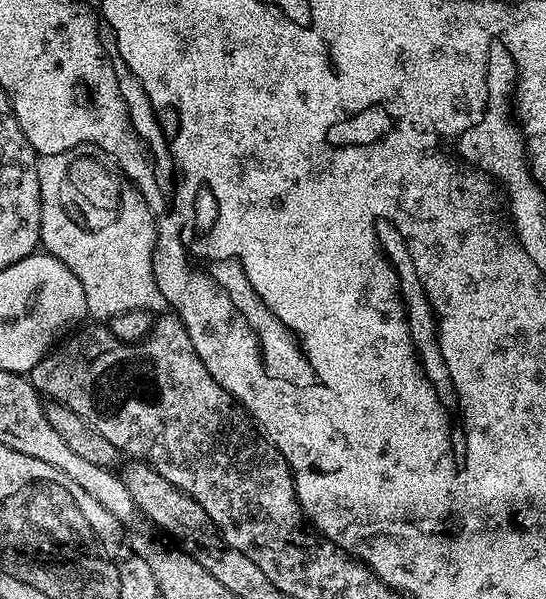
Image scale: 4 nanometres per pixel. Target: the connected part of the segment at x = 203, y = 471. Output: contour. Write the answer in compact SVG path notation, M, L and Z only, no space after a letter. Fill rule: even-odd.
M176 315L166 316L159 316L155 320L154 328L141 343L117 341L110 334L109 328L106 327L83 328L81 331L75 332L61 347L47 353L43 361L36 363L36 367L31 369L28 374L28 380L34 384L34 388L38 390L39 394L45 395L47 398L50 396L51 402L65 405L67 409L76 411L76 415L80 415L80 419L84 419L93 429L100 431L100 435L104 435L104 439L108 439L108 443L112 443L112 447L116 447L119 454L126 456L127 453L127 458L145 461L157 473L164 475L164 479L168 479L168 483L180 487L180 491L184 491L192 499L196 499L196 503L200 503L200 507L204 507L204 511L214 522L219 534L231 546L262 545L262 541L266 541L266 545L270 545L270 533L286 533L286 529L290 529L290 525L304 524L301 517L303 514L302 505L298 502L298 496L294 490L292 471L286 460L278 454L278 450L260 435L246 410L235 402L234 396L228 391L224 391L224 387L220 387L220 383L216 383L216 379L212 379L212 375L208 375L208 367L204 367L200 355L196 355L196 347L192 347L192 339L182 320Z

